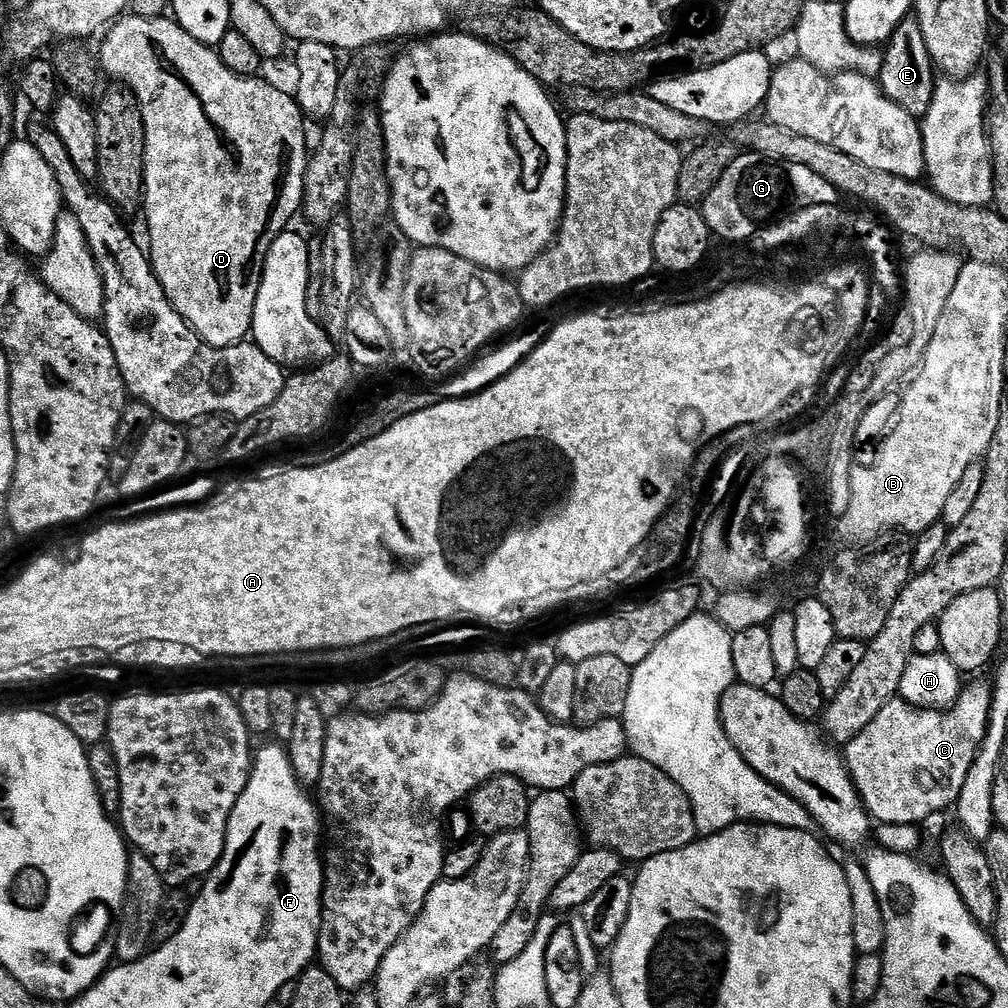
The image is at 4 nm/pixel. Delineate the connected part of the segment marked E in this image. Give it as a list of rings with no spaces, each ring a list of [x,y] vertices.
[[[905,18],[896,25],[896,33],[883,49],[884,61],[878,83],[884,95],[890,97],[902,110],[911,116],[922,118],[930,110],[930,102],[936,93],[938,68],[934,63],[934,52],[928,49],[925,29],[915,18]]]

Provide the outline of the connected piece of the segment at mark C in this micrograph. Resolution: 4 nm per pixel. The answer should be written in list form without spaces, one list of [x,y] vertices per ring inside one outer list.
[[[976,680],[973,684],[965,683],[963,685],[960,697],[956,699],[955,704],[947,710],[937,710],[935,708],[925,708],[923,710],[915,708],[912,704],[907,704],[905,700],[893,698],[885,702],[882,710],[878,710],[878,714],[874,714],[874,722],[870,722],[870,726],[866,726],[866,730],[862,730],[851,740],[847,741],[846,747],[843,749],[842,755],[848,765],[848,772],[852,775],[852,780],[856,784],[856,788],[860,792],[860,798],[864,801],[865,808],[868,809],[868,815],[873,821],[880,824],[915,824],[919,825],[920,820],[928,820],[935,812],[940,812],[943,808],[951,809],[956,803],[956,799],[960,796],[962,790],[962,782],[966,782],[966,774],[970,774],[970,766],[974,762],[974,758],[978,754],[978,750],[982,746],[986,738],[988,730],[988,719],[992,710],[992,693],[993,685],[988,684],[984,680]]]

